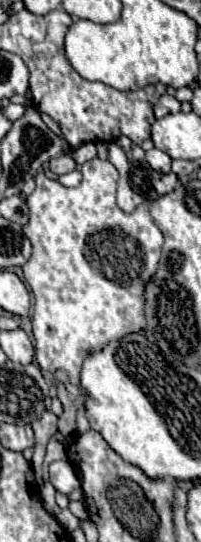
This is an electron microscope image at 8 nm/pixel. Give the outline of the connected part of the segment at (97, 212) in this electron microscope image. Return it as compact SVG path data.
M95 157L83 165L83 183L79 187L63 187L39 173L35 177L37 187L27 197L29 221L23 233L29 237L33 253L23 265L23 273L35 297L31 315L35 359L41 369L63 369L73 385L79 385L79 369L87 353L97 353L113 339L145 329L143 289L155 273L161 255L163 235L149 215L149 205L143 203L129 215L117 207L117 177L119 173L109 161Z

